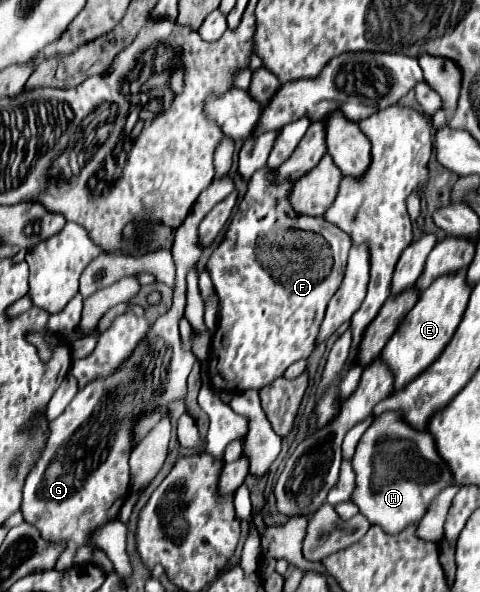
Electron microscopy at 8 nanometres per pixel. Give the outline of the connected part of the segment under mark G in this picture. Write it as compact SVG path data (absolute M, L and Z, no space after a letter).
M173 303L173 307L159 317L153 327L151 333L147 335L147 341L143 341L143 345L131 355L131 361L127 361L127 365L123 365L123 369L119 369L119 373L115 377L111 377L111 381L95 381L91 385L87 385L85 389L81 389L73 401L67 405L67 409L53 421L47 421L47 441L43 451L39 453L37 461L33 463L25 485L23 485L23 503L21 503L21 511L27 523L35 525L41 533L41 537L49 543L63 543L63 551L55 563L57 571L69 569L75 563L75 553L79 547L87 545L93 549L91 561L103 569L105 573L109 573L113 569L109 557L105 551L101 551L95 543L93 543L93 533L99 531L105 523L119 519L121 513L121 505L125 503L127 495L129 495L129 453L127 449L131 449L131 441L127 441L127 429L131 429L131 425L127 425L127 421L131 421L131 417L143 411L149 411L151 405L169 405L173 399L181 399L187 393L187 375L191 373L193 365L199 361L191 349L183 347L181 335L179 335L179 317L183 315L183 303Z

